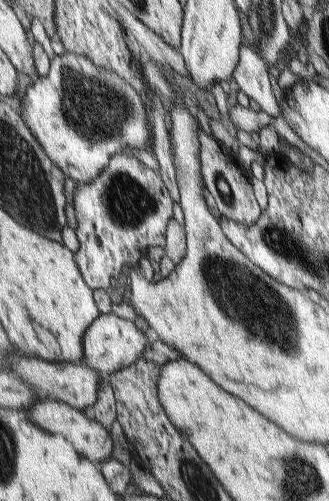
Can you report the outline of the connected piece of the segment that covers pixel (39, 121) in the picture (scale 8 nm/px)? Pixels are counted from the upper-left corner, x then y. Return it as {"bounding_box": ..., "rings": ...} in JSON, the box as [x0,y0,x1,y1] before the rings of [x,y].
{"bounding_box":[20,51,153,185],"rings":[[[67,51],[63,56],[51,58],[47,76],[38,77],[32,82],[25,92],[20,115],[42,150],[45,150],[45,156],[49,156],[66,178],[77,185],[93,182],[117,154],[129,150],[149,151],[153,146],[153,118],[150,116],[149,102],[145,104],[137,90],[133,90],[133,86],[120,74],[95,66],[89,58]]]}

